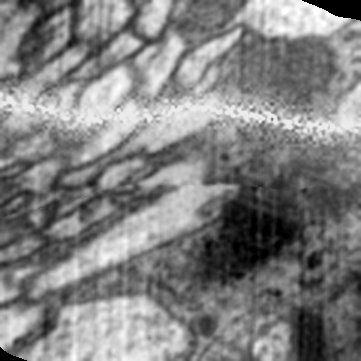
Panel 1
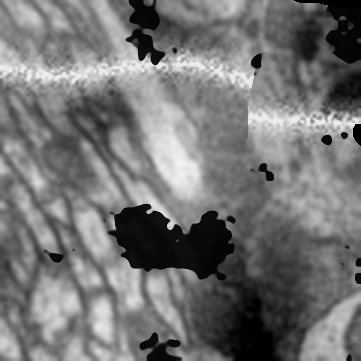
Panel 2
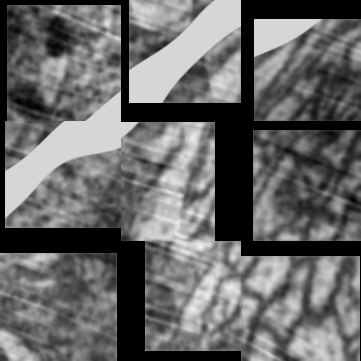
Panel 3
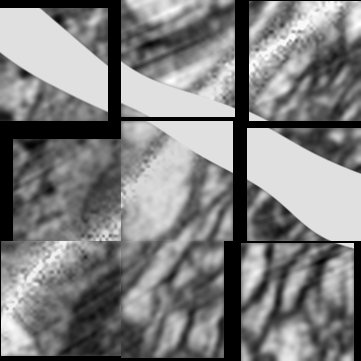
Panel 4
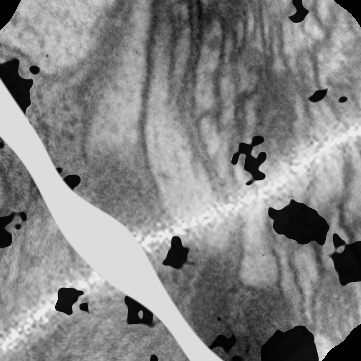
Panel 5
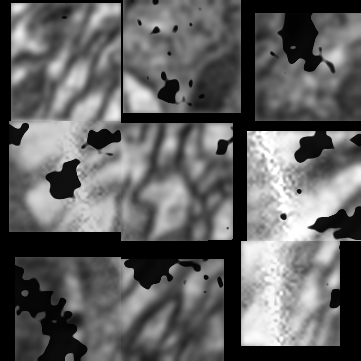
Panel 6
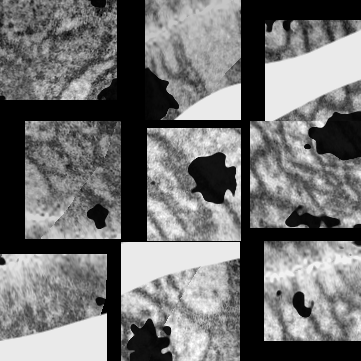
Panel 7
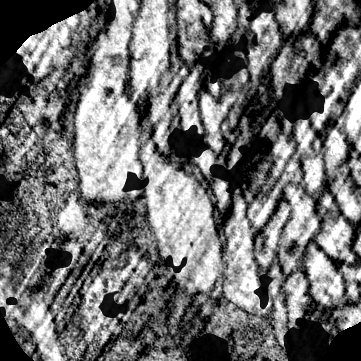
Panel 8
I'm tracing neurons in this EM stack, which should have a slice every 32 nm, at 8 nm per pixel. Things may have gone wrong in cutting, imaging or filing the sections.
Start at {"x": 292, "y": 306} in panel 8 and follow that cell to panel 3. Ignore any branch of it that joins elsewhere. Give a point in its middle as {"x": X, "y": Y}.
{"x": 230, "y": 294}

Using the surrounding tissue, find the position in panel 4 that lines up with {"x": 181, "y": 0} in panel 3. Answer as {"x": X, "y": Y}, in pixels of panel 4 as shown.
{"x": 171, "y": 2}

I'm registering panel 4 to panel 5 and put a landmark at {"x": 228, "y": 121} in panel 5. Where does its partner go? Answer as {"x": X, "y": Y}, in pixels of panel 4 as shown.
{"x": 228, "y": 182}

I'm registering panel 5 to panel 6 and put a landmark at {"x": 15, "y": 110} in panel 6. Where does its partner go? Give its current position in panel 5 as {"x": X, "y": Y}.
{"x": 272, "y": 150}

